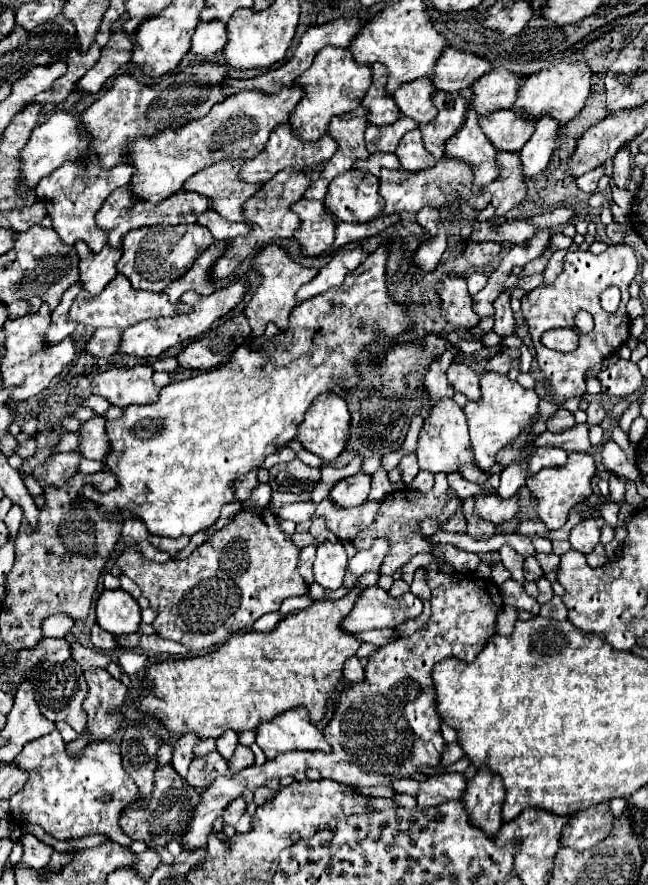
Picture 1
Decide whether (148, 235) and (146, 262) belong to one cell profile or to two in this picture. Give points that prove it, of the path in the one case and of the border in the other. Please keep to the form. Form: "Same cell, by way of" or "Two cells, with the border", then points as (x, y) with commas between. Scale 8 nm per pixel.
Same cell, by way of (143, 249)

